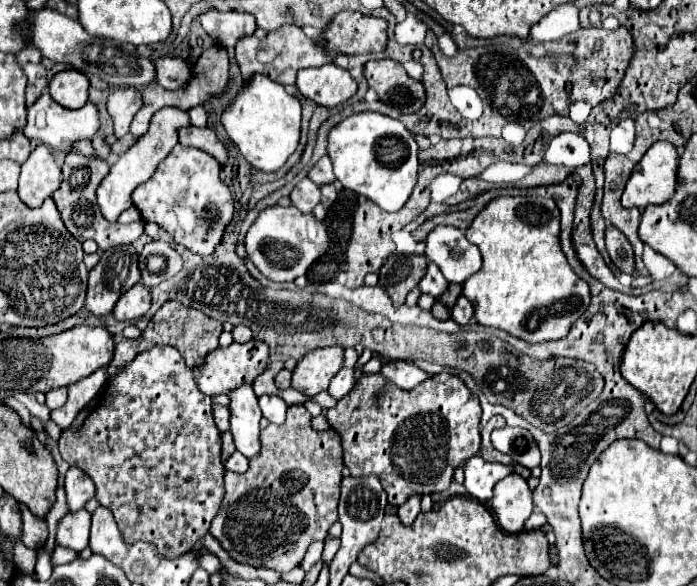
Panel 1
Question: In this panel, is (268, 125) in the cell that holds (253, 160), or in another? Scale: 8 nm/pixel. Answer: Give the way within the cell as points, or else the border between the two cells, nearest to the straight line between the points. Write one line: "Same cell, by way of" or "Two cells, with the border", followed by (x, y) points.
Same cell, by way of (252, 148)

